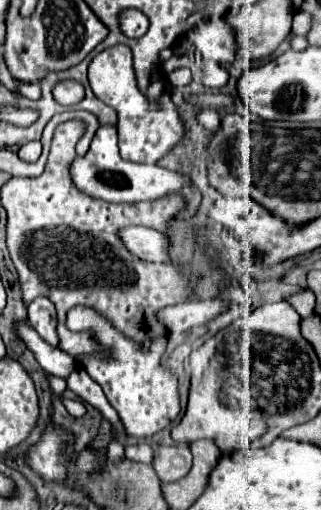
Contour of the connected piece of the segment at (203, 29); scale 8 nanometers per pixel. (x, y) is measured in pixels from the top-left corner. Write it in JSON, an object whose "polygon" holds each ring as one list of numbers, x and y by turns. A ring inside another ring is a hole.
{"polygon":[[208,19,206,25,194,27,188,33,188,39,196,45,196,49,218,63,232,63,236,61,236,37,234,31,230,29,228,23,224,23,222,19,212,21]]}

